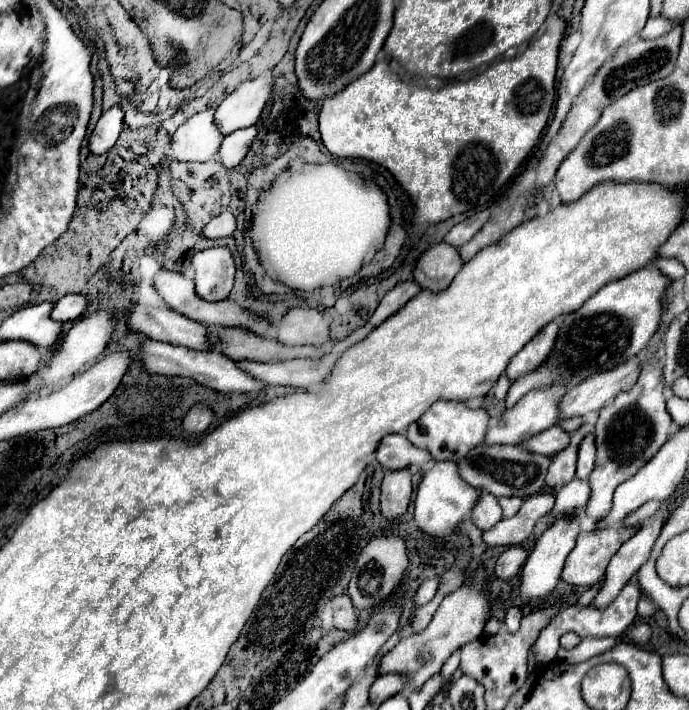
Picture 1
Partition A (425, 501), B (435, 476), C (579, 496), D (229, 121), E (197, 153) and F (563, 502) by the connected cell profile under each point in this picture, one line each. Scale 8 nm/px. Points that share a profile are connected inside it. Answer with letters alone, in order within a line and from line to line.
A B
C F
D
E

